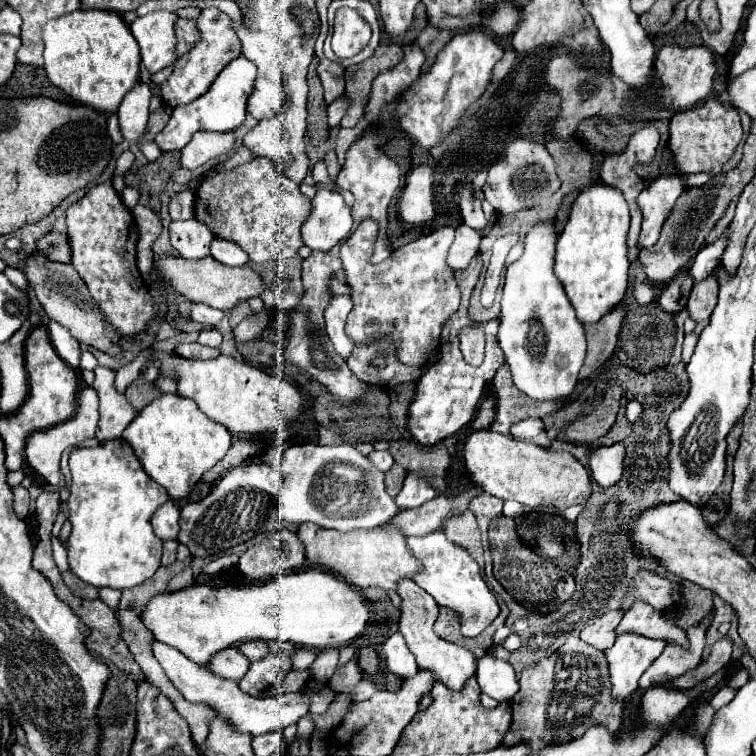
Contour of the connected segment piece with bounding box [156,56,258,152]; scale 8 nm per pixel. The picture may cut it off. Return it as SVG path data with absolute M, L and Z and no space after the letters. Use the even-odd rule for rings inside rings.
M238 56L236 60L232 60L222 72L220 76L214 80L212 88L200 96L200 100L194 100L186 106L178 106L172 110L172 116L168 120L168 124L164 126L164 130L160 134L156 134L156 144L164 150L164 152L172 152L172 150L182 150L192 134L200 128L210 130L210 132L230 132L236 130L244 118L246 118L246 106L248 106L248 98L254 90L254 80L256 80L256 64L244 56Z

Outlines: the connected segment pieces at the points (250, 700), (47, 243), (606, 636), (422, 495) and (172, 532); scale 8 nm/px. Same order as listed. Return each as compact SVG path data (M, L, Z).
M154 642L152 650L154 650L156 660L162 664L168 678L172 680L172 684L184 694L186 700L200 702L200 704L214 708L218 712L218 716L222 720L226 720L240 734L246 732L250 736L260 736L260 734L268 734L274 730L282 730L290 724L296 724L308 712L308 700L298 692L268 696L268 698L254 698L250 694L244 694L236 682L212 676L208 670L204 670L204 666L198 666L196 662L188 660L182 652L178 652L172 646Z
M50 232L50 234L46 234L44 238L38 240L36 248L40 252L44 252L50 260L70 264L70 246L68 246L68 238L64 234Z
M620 608L616 610L608 610L604 616L600 616L592 626L588 626L586 630L580 632L580 638L588 644L592 644L594 648L600 648L602 652L606 648L610 648L614 644L614 630L616 630L616 624L620 624L624 612Z
M408 474L406 480L404 480L404 486L402 486L400 494L394 498L394 502L400 510L406 510L406 508L420 506L426 500L432 500L434 496L436 496L434 488L430 488L424 482L424 478L420 478L418 474Z
M166 502L160 506L160 512L154 512L152 516L154 534L160 540L178 540L180 532L180 506L174 502Z

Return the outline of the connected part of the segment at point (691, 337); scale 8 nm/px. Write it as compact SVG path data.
M692 332L685 335L684 342L682 345L682 362L687 364L690 361L691 356L694 353L695 346L697 344L698 337Z

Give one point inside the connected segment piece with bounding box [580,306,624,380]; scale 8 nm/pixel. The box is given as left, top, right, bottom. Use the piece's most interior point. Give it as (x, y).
(602, 336)

